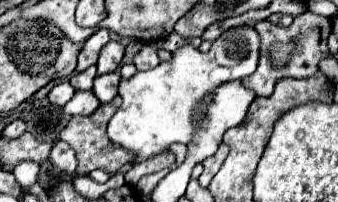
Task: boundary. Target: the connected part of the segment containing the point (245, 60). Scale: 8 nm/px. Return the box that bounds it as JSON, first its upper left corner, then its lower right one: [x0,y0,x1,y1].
[107,25,259,161]

